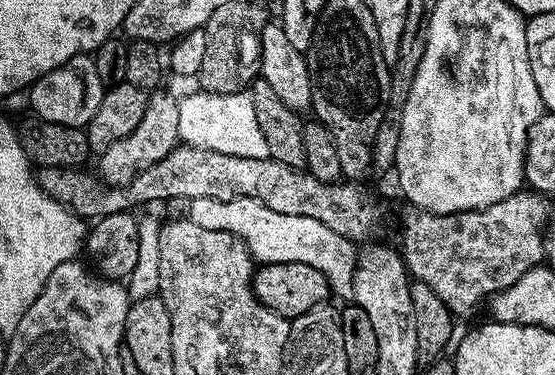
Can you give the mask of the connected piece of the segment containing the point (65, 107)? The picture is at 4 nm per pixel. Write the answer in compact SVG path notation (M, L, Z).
M81 53L37 79L27 95L37 120L69 129L84 129L94 113L98 113L98 105L102 103L105 90L106 83L100 78L95 58L91 54Z

